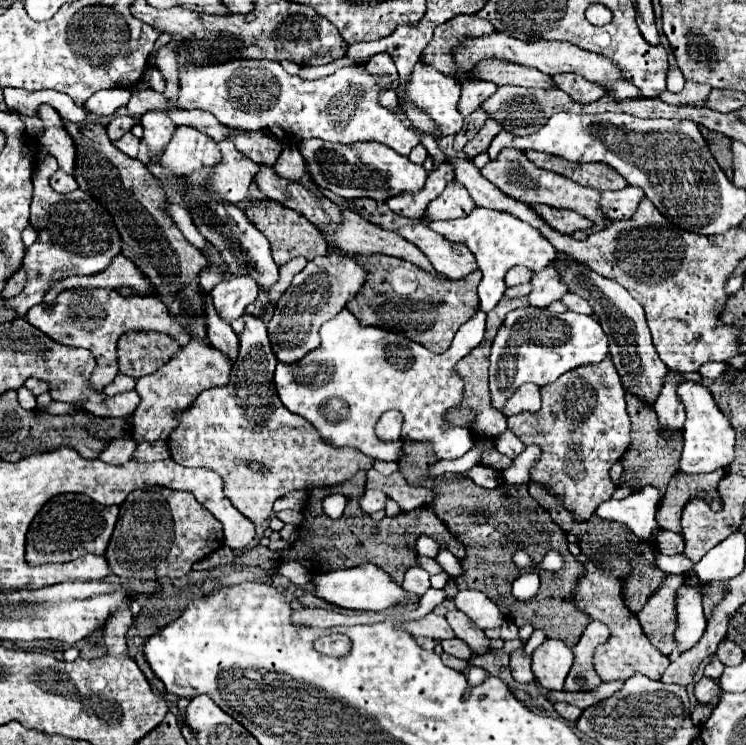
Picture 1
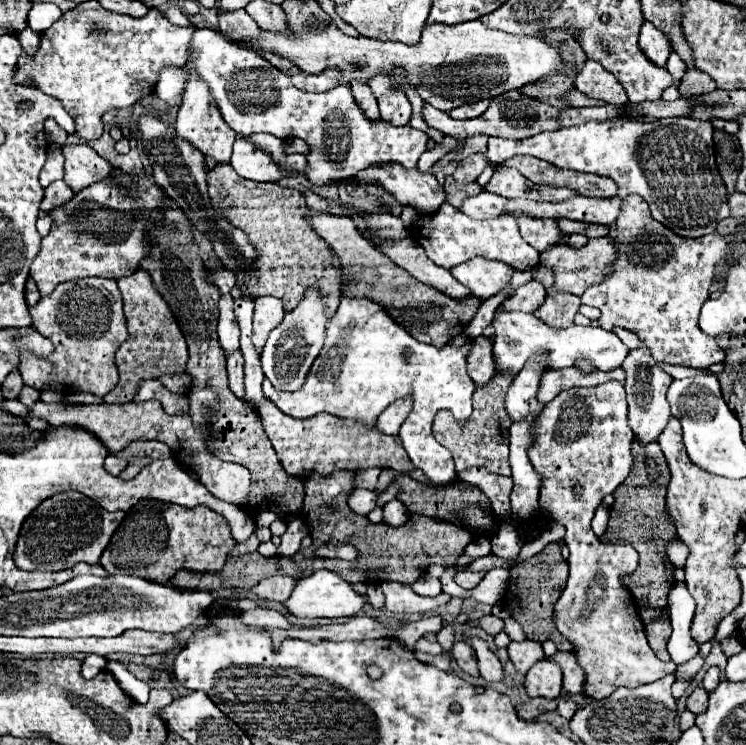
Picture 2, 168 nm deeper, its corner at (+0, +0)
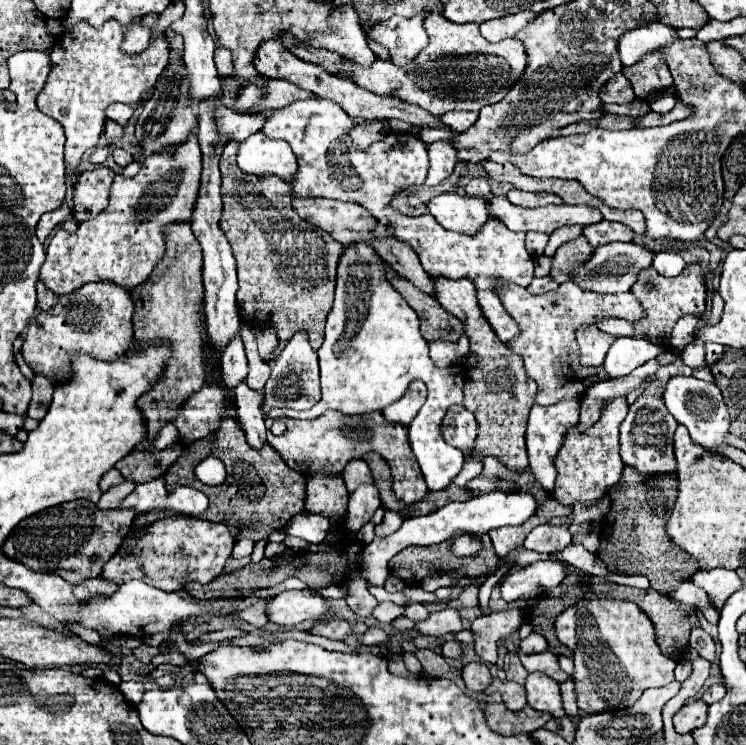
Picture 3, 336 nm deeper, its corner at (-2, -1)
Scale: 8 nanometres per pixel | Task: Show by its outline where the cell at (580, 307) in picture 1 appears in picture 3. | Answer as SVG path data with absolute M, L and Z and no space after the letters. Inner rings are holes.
M604 319L598 327L600 327L600 331L616 335L616 337L628 337L628 335L632 337L632 333L634 333L634 327L624 319Z

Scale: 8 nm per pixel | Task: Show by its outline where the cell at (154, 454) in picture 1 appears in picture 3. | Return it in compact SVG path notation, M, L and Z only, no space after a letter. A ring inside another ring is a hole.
M122 481L120 485L116 485L116 487L108 489L106 493L102 493L102 497L100 497L100 501L96 503L96 507L98 507L98 509L104 509L104 511L118 509L120 503L134 491L134 487L136 487L136 485L134 485L132 481Z

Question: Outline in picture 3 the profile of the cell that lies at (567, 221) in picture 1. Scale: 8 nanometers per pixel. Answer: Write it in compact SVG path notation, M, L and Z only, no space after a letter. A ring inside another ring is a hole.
M600 221L584 227L584 237L590 241L592 247L600 247L614 241L632 241L634 235L636 233L624 223L612 223L612 221Z

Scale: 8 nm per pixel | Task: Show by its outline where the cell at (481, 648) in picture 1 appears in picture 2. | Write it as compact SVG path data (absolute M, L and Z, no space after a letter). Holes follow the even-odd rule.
M464 636L464 642L470 644L476 650L478 666L480 666L480 676L486 678L488 682L502 680L502 664L500 664L498 656L490 650L488 642L478 638L478 636Z

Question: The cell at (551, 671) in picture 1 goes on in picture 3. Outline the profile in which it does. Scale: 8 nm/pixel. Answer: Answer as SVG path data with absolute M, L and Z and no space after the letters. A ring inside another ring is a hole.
M530 673L526 679L526 693L528 693L528 705L536 711L550 713L552 717L564 717L562 699L558 683L552 681L544 673Z

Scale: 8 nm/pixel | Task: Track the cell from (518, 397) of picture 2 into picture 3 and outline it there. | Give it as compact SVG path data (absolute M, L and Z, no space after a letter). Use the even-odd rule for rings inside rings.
M572 281L562 283L556 291L546 295L530 295L518 285L500 285L498 295L506 311L520 327L520 337L514 337L506 345L524 359L526 373L538 383L534 403L544 407L556 405L564 399L582 399L588 387L598 381L610 379L604 367L584 367L580 363L580 349L576 343L576 331L580 327L596 325L604 317L618 317L630 323L640 321L644 317L642 303L636 301L630 291L616 295L600 295L584 291Z

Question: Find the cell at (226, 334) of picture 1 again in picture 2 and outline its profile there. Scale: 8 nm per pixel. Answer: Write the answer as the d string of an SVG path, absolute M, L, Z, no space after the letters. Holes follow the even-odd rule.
M238 350L234 352L228 352L228 376L230 376L230 390L242 398L242 378L244 378L244 372L242 372L242 354Z

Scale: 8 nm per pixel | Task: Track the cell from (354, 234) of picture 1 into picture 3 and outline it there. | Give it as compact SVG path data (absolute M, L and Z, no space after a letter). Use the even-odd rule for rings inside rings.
M434 279L436 285L436 299L440 305L454 317L464 323L464 333L470 339L470 353L476 355L478 363L466 371L464 383L464 407L474 413L478 421L478 439L476 449L466 451L464 455L484 459L486 455L498 457L508 469L524 471L528 467L526 455L526 421L528 413L534 405L536 397L536 383L526 375L522 357L510 351L492 331L490 323L484 319L480 305L476 301L474 283L468 279Z

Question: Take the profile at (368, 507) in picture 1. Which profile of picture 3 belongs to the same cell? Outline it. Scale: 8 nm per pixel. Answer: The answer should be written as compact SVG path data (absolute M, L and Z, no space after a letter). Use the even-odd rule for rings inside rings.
M360 485L352 495L348 503L348 517L346 517L346 529L350 533L358 533L374 515L374 511L380 507L378 489L374 485Z

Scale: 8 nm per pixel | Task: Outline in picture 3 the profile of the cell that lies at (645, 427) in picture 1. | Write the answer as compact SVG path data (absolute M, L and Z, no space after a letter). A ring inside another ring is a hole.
M624 469L616 487L610 489L612 507L602 521L600 549L598 559L606 565L608 571L618 575L644 575L650 579L650 585L666 593L670 587L676 587L688 581L696 571L698 563L692 555L682 551L666 533L666 519L674 507L678 493L676 477L658 477L658 481L640 481L636 469Z

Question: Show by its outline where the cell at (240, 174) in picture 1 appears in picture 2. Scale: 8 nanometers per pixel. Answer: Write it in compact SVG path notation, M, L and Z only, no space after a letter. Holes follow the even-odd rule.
M238 138L234 142L232 168L236 170L238 176L254 180L254 182L276 182L282 176L292 176L294 174L294 172L280 170L268 154L260 152L258 148L254 148L254 144L250 144L242 138Z

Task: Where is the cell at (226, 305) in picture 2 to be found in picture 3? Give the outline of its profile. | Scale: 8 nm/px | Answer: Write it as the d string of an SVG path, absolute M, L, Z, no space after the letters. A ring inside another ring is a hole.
M240 337L228 343L228 347L222 353L220 367L222 367L222 383L228 389L234 389L238 383L242 383L248 377L248 361Z

